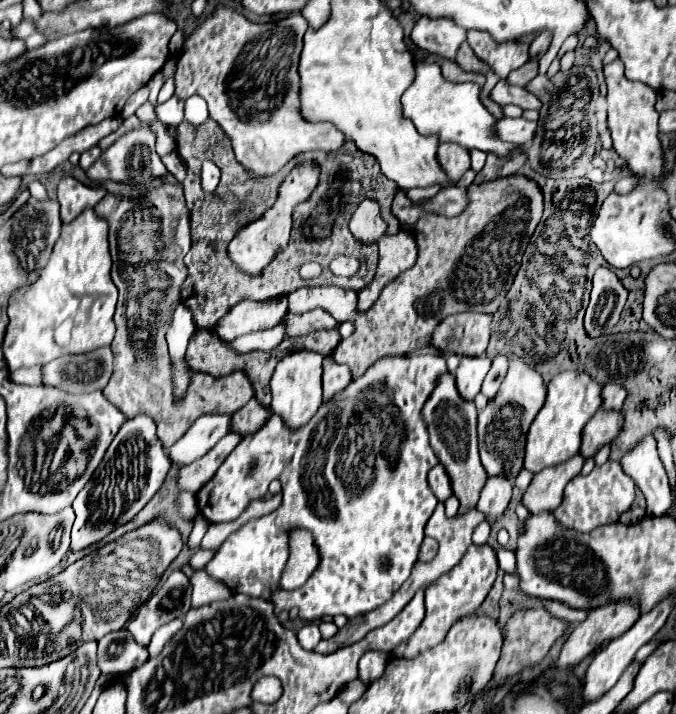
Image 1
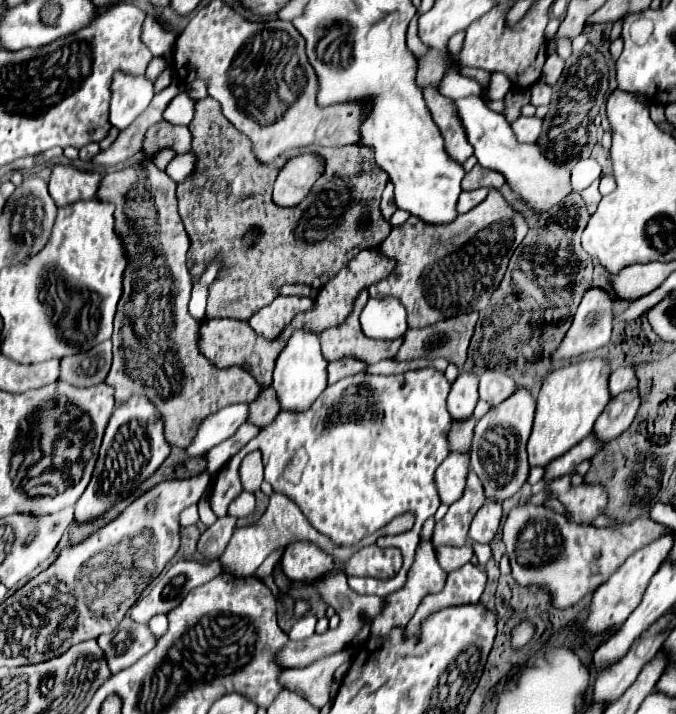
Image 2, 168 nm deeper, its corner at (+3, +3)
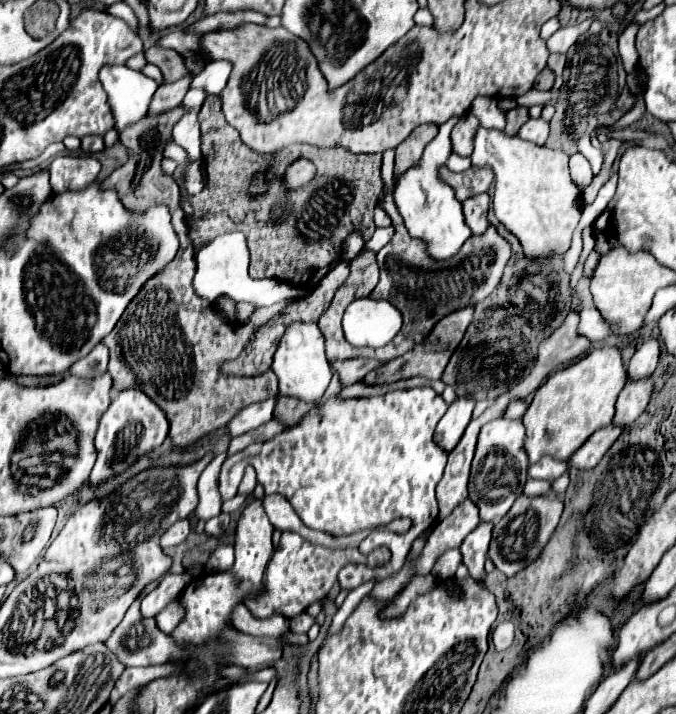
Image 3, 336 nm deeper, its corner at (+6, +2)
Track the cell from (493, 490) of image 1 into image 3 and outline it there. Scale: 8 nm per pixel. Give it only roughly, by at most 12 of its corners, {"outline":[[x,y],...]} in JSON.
{"outline":[[480,523],[460,545],[462,563],[476,583],[484,561],[492,525]]}

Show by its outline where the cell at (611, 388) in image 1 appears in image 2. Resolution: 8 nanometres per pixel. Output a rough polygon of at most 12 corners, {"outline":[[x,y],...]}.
{"outline":[[631,366],[611,372],[609,392],[615,398],[625,390],[637,388]]}

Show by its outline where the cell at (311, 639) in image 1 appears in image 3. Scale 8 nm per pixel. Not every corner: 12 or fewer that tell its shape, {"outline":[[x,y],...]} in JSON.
{"outline":[[304,611],[290,621],[292,633],[306,633],[314,617]]}

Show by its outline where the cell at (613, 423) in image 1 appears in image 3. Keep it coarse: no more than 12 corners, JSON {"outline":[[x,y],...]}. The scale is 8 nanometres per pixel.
{"outline":[[628,381],[616,401],[614,423],[630,425],[646,409],[654,381]]}

